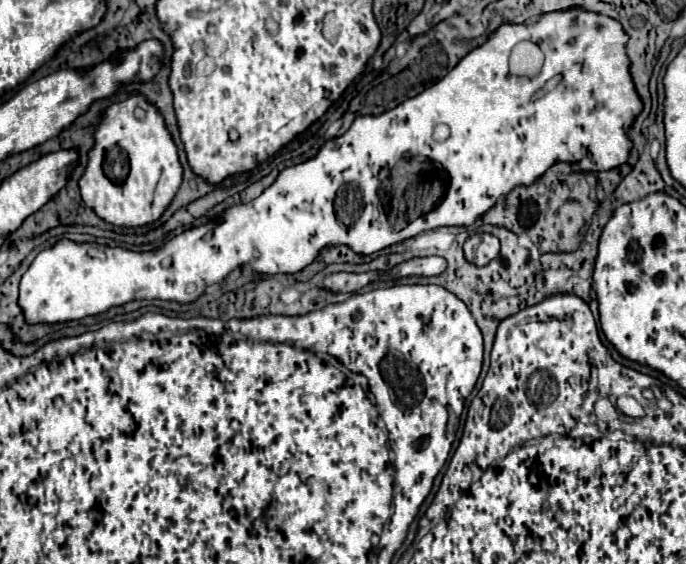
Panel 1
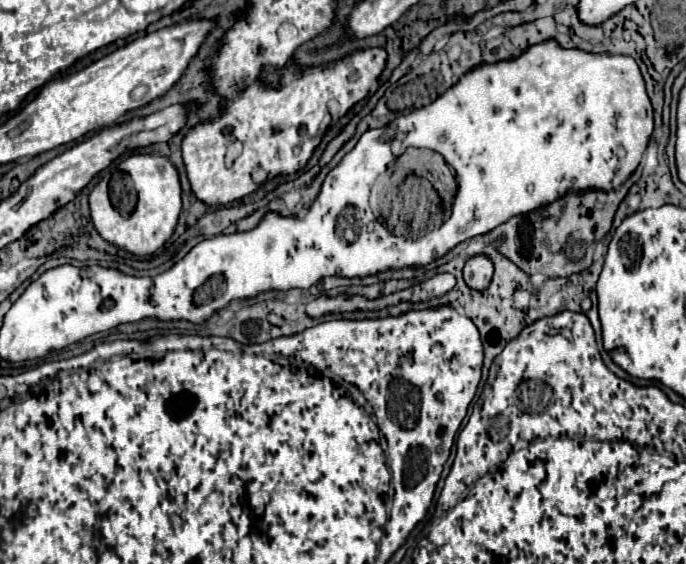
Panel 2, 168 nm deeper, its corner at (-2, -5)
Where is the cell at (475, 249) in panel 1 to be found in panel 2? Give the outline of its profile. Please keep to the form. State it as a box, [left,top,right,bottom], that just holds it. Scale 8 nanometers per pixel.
[464,256,494,292]

